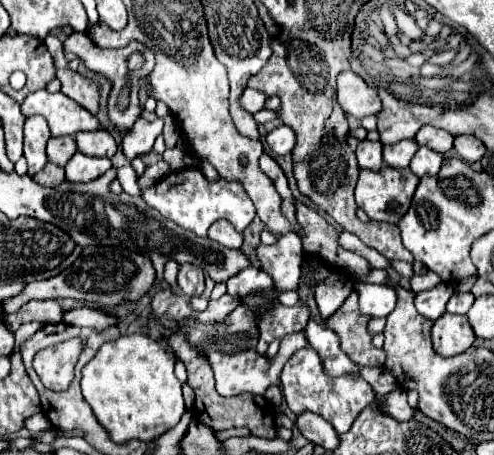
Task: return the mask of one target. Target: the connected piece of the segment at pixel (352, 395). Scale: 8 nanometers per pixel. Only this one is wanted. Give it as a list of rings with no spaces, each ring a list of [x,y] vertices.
[[[304,347],[296,351],[288,363],[282,369],[282,395],[290,411],[300,413],[300,411],[312,411],[320,417],[324,417],[332,427],[336,429],[338,435],[346,433],[356,419],[356,415],[368,407],[374,401],[374,391],[372,387],[362,379],[362,377],[328,377],[322,371],[320,357],[316,355],[314,349]]]

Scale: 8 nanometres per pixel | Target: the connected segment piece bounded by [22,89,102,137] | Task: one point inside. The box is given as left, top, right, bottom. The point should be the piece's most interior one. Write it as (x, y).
(65, 117)

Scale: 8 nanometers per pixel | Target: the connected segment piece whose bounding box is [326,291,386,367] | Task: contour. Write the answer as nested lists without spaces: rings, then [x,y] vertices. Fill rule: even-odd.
[[[356,291],[348,295],[344,305],[326,319],[326,325],[340,337],[340,347],[348,357],[364,367],[382,367],[386,353],[374,349],[372,336],[368,335],[368,322],[371,317],[360,315]]]

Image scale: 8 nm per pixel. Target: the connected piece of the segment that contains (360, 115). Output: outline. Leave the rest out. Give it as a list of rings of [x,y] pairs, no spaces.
[[[344,71],[338,75],[336,97],[344,113],[354,115],[356,119],[364,119],[368,115],[376,115],[382,109],[380,97],[374,89],[370,89],[362,77],[354,71]]]

